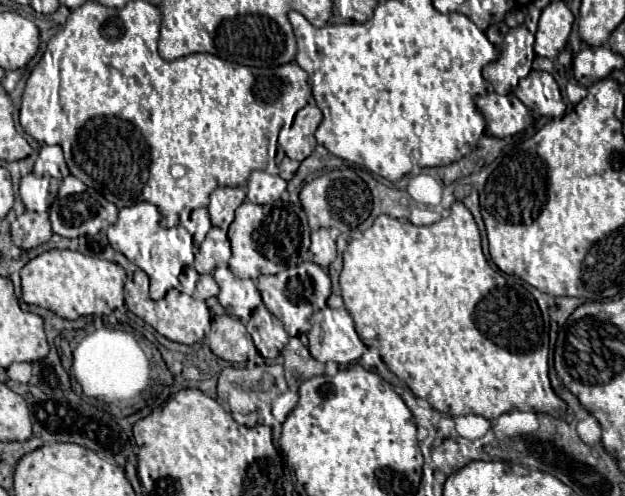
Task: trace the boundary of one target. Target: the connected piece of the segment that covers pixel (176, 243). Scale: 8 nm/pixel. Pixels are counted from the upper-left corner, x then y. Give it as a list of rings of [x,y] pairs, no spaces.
[[[139,202],[135,206],[121,208],[117,222],[107,228],[107,238],[113,250],[123,252],[133,264],[137,264],[149,276],[153,300],[161,300],[171,288],[181,288],[179,274],[183,272],[185,266],[191,266],[194,262],[195,243],[191,234],[183,226],[165,228],[159,224],[159,220],[161,214],[155,204]]]

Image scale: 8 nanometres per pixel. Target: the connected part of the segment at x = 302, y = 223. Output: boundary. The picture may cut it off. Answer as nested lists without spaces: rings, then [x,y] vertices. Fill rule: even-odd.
[[[245,200],[229,226],[229,242],[233,256],[229,270],[239,278],[257,280],[261,274],[279,274],[281,270],[293,268],[307,258],[309,250],[309,224],[301,206],[291,202],[275,202],[273,206],[259,206]]]

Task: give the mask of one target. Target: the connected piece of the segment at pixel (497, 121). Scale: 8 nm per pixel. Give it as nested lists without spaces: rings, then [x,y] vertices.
[[[489,92],[485,96],[479,96],[475,102],[487,120],[489,132],[495,138],[513,136],[533,122],[529,109],[513,92],[507,95]]]

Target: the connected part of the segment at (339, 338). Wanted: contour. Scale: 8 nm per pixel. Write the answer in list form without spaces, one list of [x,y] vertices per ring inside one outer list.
[[[325,306],[323,310],[317,310],[317,314],[313,314],[313,326],[307,336],[309,336],[309,352],[319,362],[333,360],[337,364],[349,364],[349,362],[361,358],[367,350],[367,346],[361,342],[361,338],[355,332],[353,318],[349,316],[349,312],[345,308],[331,310],[329,306]]]

